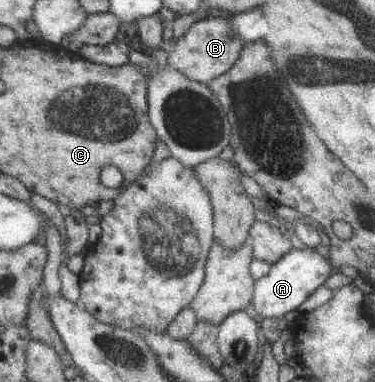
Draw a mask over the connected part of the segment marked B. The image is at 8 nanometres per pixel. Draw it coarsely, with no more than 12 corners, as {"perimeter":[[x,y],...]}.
{"perimeter":[[228,16],[194,23],[170,66],[210,84],[242,51]]}

